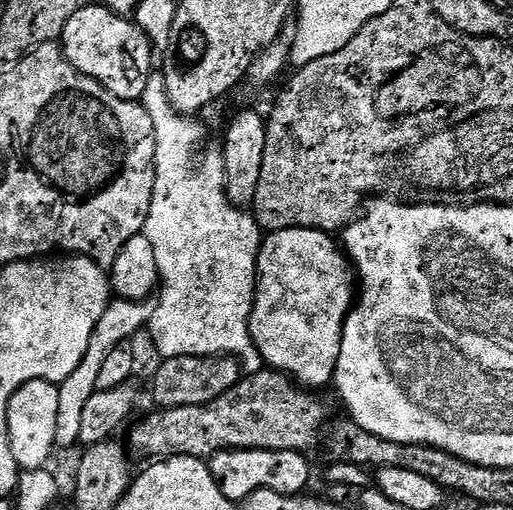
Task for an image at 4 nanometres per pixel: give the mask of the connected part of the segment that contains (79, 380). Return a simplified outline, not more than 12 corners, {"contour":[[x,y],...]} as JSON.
{"contour":[[111,298],[84,359],[60,384],[57,446],[78,443],[100,365],[150,322],[151,304]]}

